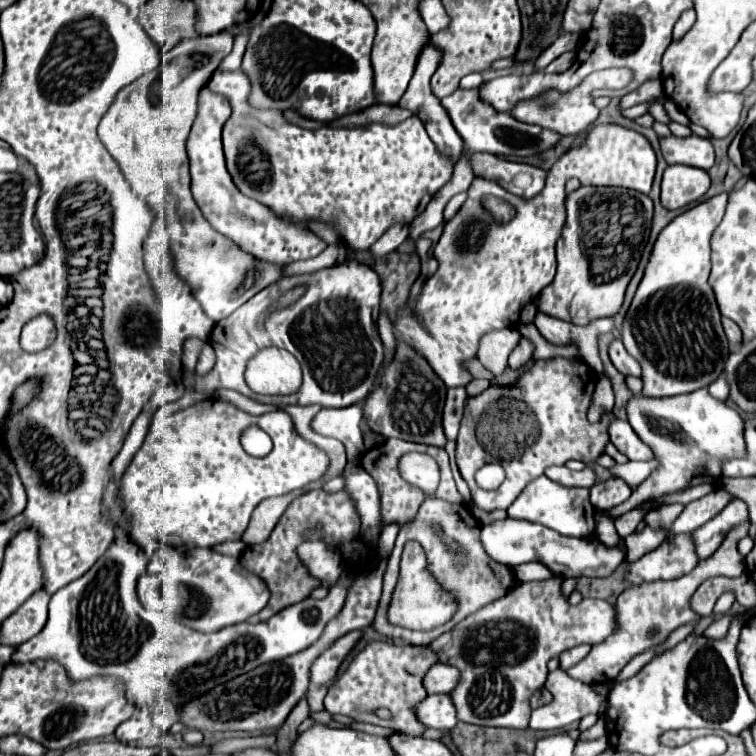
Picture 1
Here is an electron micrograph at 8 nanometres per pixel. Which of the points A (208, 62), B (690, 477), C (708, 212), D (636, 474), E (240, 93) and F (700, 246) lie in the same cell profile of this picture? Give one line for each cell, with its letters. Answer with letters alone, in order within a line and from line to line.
A
B
C F
D
E

